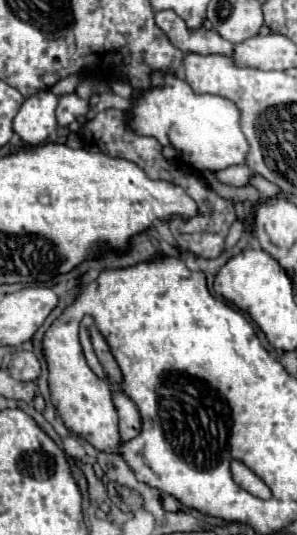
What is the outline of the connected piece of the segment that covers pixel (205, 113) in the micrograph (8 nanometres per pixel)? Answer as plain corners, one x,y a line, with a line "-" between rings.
154,72
152,88
140,92
134,100
136,108
130,110
130,128
142,136
154,136
162,146
172,146
180,152
182,160
196,170
224,170
228,166
244,164
248,156
248,142
240,130
240,110
228,98
214,94
194,94
186,80
176,78
174,74

